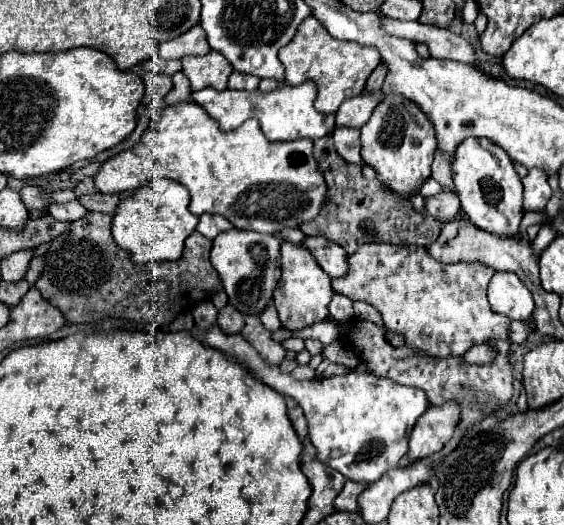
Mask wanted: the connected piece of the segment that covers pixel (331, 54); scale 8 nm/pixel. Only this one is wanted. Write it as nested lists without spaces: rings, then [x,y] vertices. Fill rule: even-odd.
[[[310,16],[300,24],[292,42],[280,50],[280,60],[286,68],[286,82],[300,84],[304,80],[314,80],[318,86],[314,108],[324,114],[334,114],[342,102],[358,96],[364,90],[368,76],[380,64],[380,54],[374,46],[360,46],[350,40],[332,38],[322,22]]]

